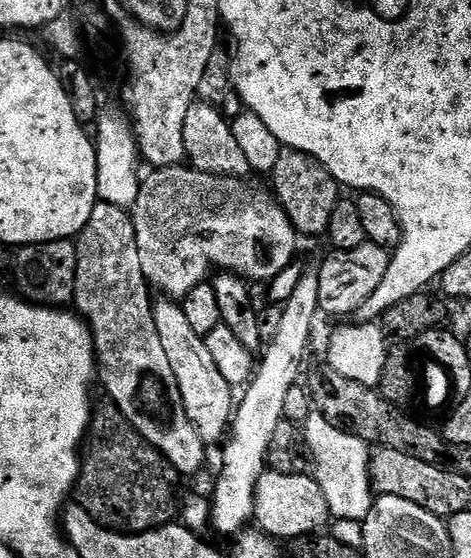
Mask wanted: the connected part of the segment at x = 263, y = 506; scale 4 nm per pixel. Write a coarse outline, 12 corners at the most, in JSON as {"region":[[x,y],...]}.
{"region":[[263,471],[253,520],[275,539],[306,539],[331,517],[305,472]]}

